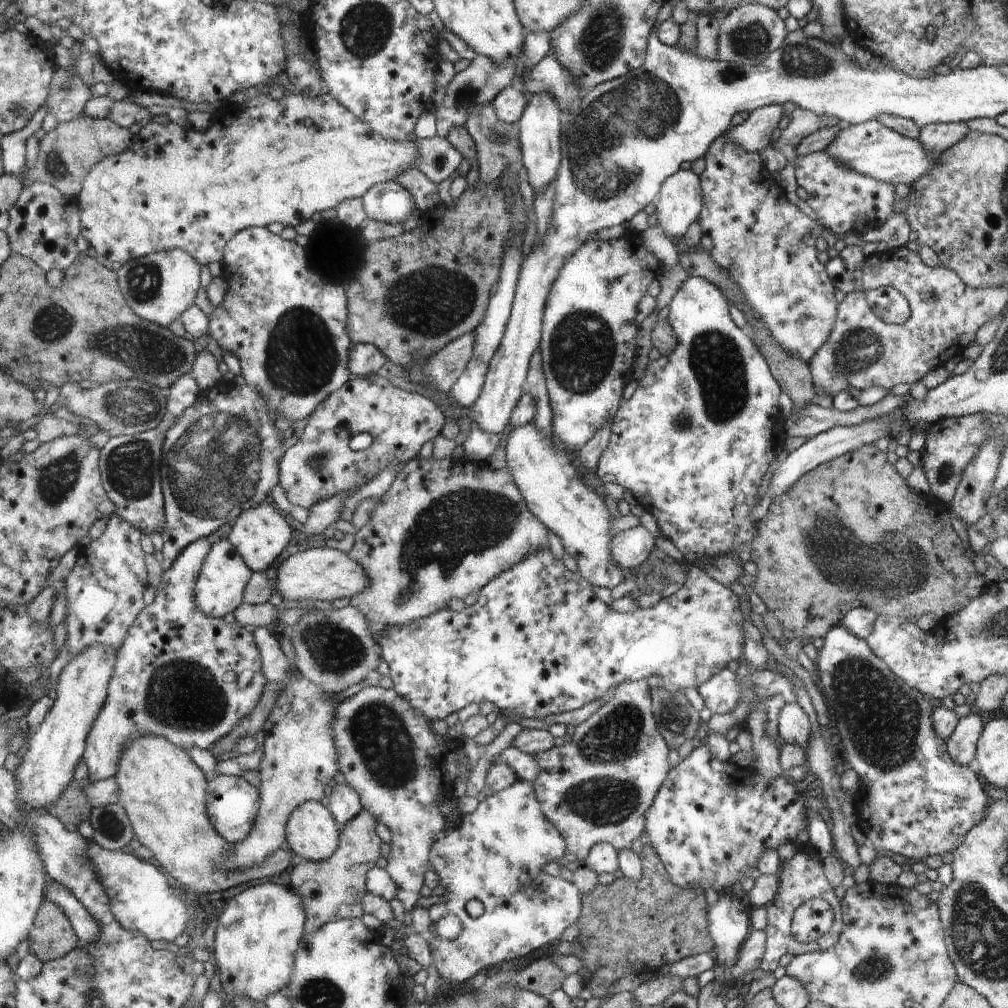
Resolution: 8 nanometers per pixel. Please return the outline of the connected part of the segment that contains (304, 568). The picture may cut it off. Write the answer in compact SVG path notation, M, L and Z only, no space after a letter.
M329 547L297 548L278 571L278 592L285 602L300 601L302 604L317 601L334 601L356 597L368 591L372 580L365 569L348 553Z

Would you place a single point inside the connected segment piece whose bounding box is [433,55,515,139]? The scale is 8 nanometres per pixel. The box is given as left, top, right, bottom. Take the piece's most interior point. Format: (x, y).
(483, 80)

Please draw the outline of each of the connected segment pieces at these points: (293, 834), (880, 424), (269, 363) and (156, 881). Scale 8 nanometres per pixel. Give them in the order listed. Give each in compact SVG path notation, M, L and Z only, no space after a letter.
M313 799L294 810L286 832L286 845L303 861L329 858L338 847L338 826L332 814Z
M887 416L852 427L833 427L831 430L819 433L816 437L809 439L808 442L804 442L798 450L794 450L794 452L788 454L786 460L782 460L782 464L776 468L771 482L768 484L767 494L771 495L772 498L774 498L774 496L782 496L782 494L788 492L803 475L820 467L823 463L861 448L863 445L874 445L877 440L888 435L890 434Z
M247 227L244 231L238 232L238 235L230 240L228 247L225 249L224 273L222 277L229 283L230 289L225 297L225 304L218 307L211 316L211 333L210 335L218 341L218 345L222 347L224 352L231 351L238 356L241 365L241 375L244 376L246 385L257 390L262 397L265 397L265 404L268 405L269 414L274 419L287 418L290 421L303 420L313 414L316 409L335 391L345 387L345 384L353 377L349 370L349 352L350 346L353 344L348 336L348 328L346 323L346 296L344 287L338 286L324 277L318 276L316 272L312 272L306 264L306 256L308 252L304 252L302 247L294 244L293 241L282 240L279 235L274 235L265 227Z
M91 840L89 849L95 868L99 871L103 884L113 901L113 912L117 920L130 931L142 932L150 941L163 940L174 943L184 935L193 909L184 897L170 886L168 876L149 861L140 860L133 851L110 851Z

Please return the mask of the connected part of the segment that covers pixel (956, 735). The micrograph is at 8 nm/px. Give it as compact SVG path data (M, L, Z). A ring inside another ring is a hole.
M976 709L965 718L959 719L952 735L948 739L949 756L952 757L957 764L968 765L975 758L977 743L983 729L984 722L982 722L982 718L979 716Z

